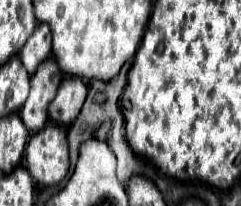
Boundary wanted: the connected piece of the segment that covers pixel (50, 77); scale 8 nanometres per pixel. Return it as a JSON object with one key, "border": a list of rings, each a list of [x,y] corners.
{"border":[[[53,57],[45,59],[39,65],[39,69],[31,75],[31,93],[25,105],[19,109],[19,115],[31,133],[43,129],[43,125],[49,121],[47,105],[55,97],[61,79],[63,73],[59,71],[59,65]]]}

